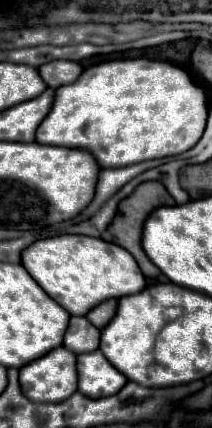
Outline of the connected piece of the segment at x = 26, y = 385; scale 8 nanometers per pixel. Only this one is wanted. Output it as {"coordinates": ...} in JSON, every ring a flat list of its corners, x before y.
{"coordinates":[[64,346,20,368,22,394,32,402,62,402,76,392,76,354]]}

